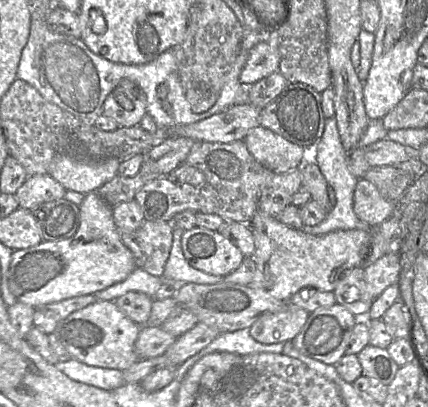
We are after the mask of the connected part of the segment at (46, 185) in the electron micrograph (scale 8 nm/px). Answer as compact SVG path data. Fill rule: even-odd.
M37 174L28 176L15 196L19 207L31 210L42 203L64 198L66 191L66 188L49 174Z

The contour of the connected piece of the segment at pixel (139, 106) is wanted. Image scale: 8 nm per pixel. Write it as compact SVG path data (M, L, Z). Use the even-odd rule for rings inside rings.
M128 78L120 80L103 103L103 115L112 118L119 127L139 125L146 113L145 93L137 82Z

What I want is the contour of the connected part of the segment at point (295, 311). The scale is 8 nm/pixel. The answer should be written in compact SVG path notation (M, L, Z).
M288 304L283 311L260 317L248 329L262 344L285 343L297 336L309 315L303 308Z

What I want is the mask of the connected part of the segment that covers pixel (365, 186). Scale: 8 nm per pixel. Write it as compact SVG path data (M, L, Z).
M358 178L353 210L359 220L371 228L377 228L396 212L397 203L384 197L373 183Z

